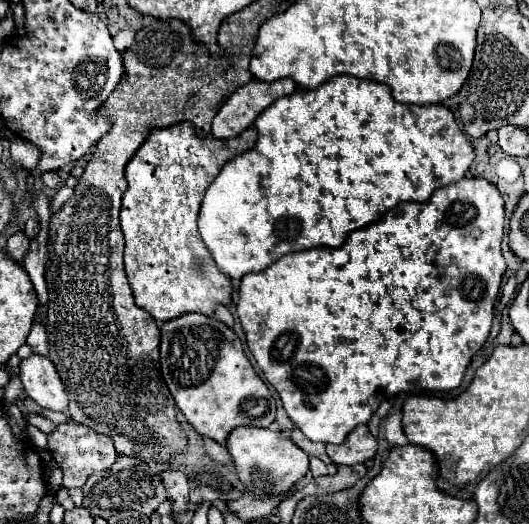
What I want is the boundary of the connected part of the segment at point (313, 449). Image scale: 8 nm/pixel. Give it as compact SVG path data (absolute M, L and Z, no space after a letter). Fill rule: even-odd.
M293 428L293 430L291 430L291 440L293 440L299 448L303 448L309 456L315 456L315 458L323 460L325 464L331 462L331 458L329 458L327 452L325 452L325 446L323 446L323 444L317 444L317 442L313 442L313 440L309 440L309 438L305 438L305 434L301 434L299 428Z

